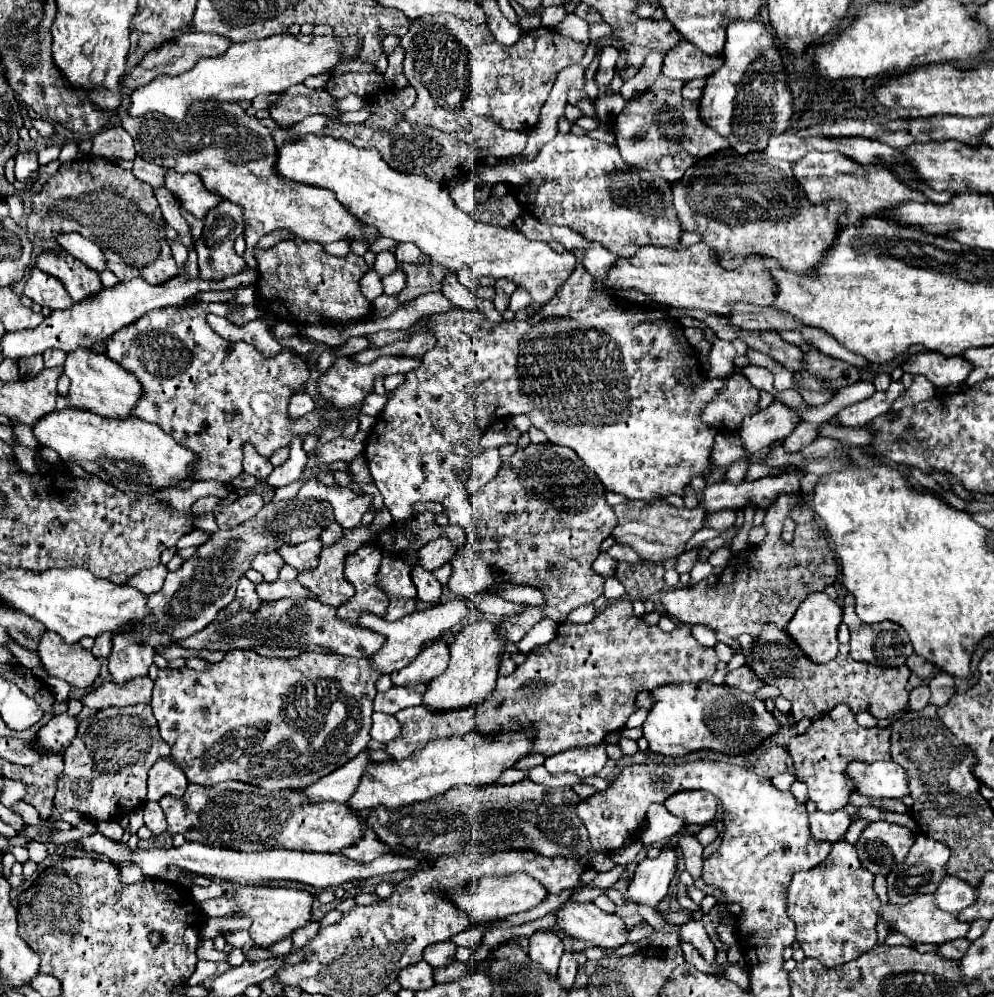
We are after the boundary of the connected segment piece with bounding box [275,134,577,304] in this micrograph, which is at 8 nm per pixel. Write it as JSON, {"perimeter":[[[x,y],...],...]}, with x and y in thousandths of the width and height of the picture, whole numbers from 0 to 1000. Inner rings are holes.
{"perimeter":[[[307,134],[279,148],[277,173],[291,183],[305,183],[307,187],[321,187],[337,193],[339,201],[355,217],[377,227],[383,237],[420,245],[436,263],[454,273],[460,273],[466,265],[478,267],[482,277],[494,275],[496,279],[516,281],[542,305],[552,303],[578,271],[580,259],[574,253],[560,255],[548,243],[532,241],[518,229],[476,221],[458,207],[450,187],[391,169],[375,148],[367,150],[343,138]]]}

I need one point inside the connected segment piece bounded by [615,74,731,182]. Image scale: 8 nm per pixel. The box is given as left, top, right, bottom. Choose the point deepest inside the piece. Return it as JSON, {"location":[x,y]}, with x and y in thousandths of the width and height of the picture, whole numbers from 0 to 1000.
{"location":[664,131]}

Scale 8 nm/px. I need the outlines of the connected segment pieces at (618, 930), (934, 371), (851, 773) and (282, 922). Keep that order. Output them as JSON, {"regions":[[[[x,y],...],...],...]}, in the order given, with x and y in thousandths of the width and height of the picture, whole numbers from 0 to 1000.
{"regions":[[[[572,901],[558,911],[556,917],[566,937],[582,941],[595,949],[621,951],[631,945],[627,923],[603,913],[597,905],[578,905]]],[[[945,353],[919,355],[906,365],[906,369],[914,375],[929,375],[943,389],[971,383],[977,373],[977,365],[967,357],[949,357]]],[[[864,764],[852,766],[852,780],[862,796],[874,800],[906,800],[914,796],[912,776],[900,764]]],[[[242,889],[232,891],[220,901],[212,901],[200,907],[200,911],[208,919],[234,919],[244,917],[255,923],[251,937],[253,943],[261,949],[273,949],[275,945],[291,939],[297,931],[307,929],[313,923],[315,897],[303,891],[287,891],[287,889]]]]}

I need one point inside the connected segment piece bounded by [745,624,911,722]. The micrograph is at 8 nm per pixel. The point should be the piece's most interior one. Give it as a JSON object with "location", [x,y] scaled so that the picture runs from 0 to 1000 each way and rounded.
{"location":[780,659]}

